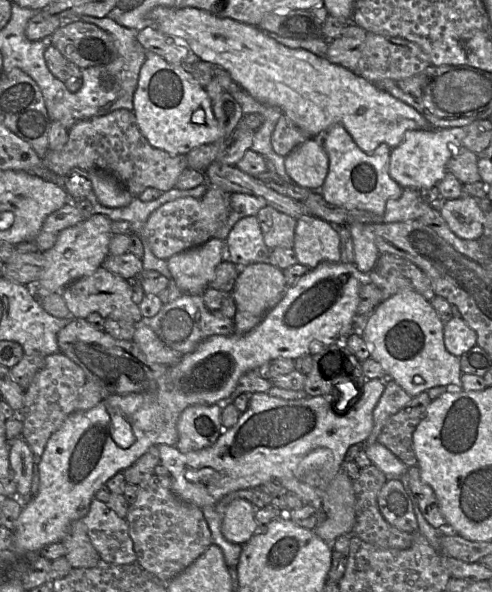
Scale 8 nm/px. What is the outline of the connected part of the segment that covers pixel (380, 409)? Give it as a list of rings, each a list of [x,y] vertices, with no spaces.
[[[387,378],[385,389],[373,411],[373,429],[363,445],[369,446],[376,442],[386,420],[406,406],[411,399],[412,396],[393,379]]]

